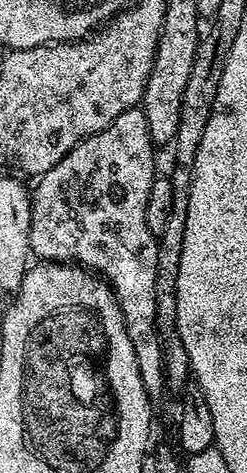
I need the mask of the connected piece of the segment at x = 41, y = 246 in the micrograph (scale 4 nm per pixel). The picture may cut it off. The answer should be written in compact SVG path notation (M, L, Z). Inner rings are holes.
M134 108L121 112L119 116L103 131L77 143L75 147L65 157L49 171L45 172L38 179L39 187L33 190L31 200L31 254L39 260L49 262L66 262L68 264L78 264L104 279L111 291L115 294L117 304L123 313L125 328L129 332L129 340L133 340L133 352L137 352L137 364L141 368L141 380L145 384L145 392L152 400L159 400L165 394L163 375L163 348L159 338L157 324L155 323L155 298L154 281L157 275L157 235L149 232L149 224L145 220L145 204L149 204L149 188L153 188L157 177L155 171L155 151L157 146L152 142L149 132L149 123L146 114L141 108Z

